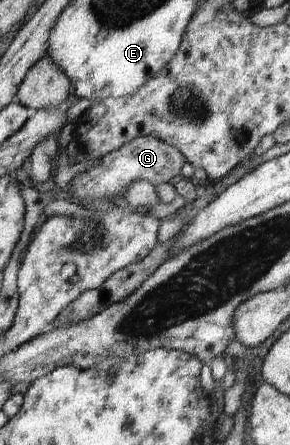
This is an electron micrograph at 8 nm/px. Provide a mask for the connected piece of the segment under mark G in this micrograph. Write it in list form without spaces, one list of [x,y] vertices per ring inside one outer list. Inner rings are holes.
[[[141,136],[122,145],[119,149],[105,154],[100,161],[87,171],[78,173],[67,185],[71,202],[81,205],[83,199],[102,198],[107,204],[111,204],[108,199],[111,197],[123,196],[126,188],[137,180],[147,180],[154,186],[160,183],[173,182],[180,177],[186,159],[183,154],[171,145],[167,145],[155,136]]]

